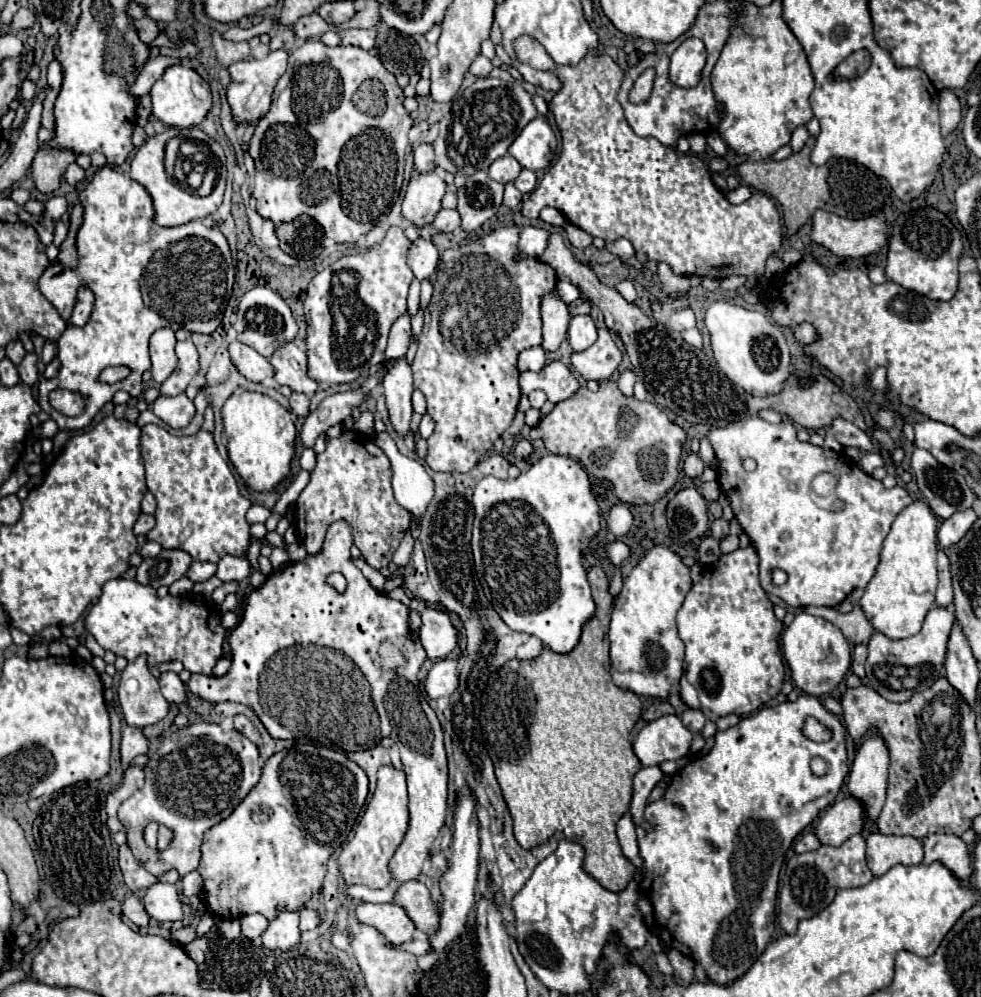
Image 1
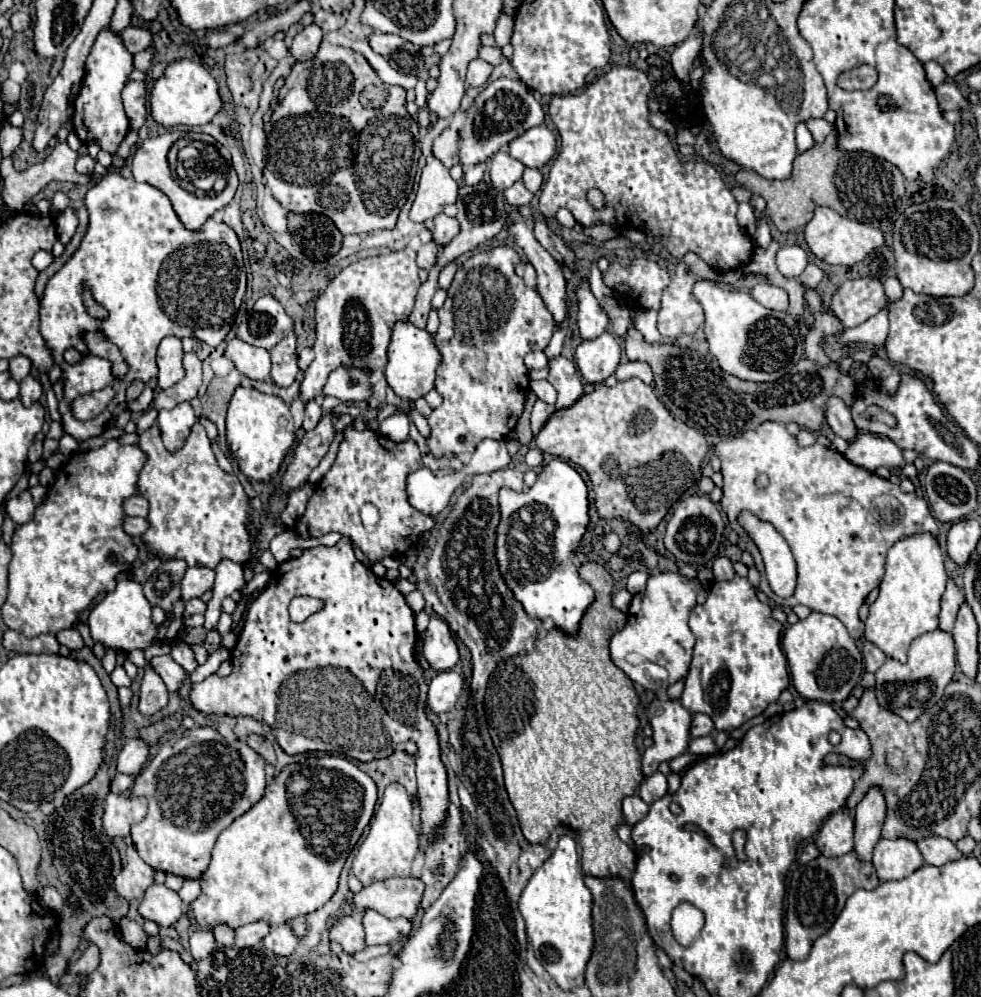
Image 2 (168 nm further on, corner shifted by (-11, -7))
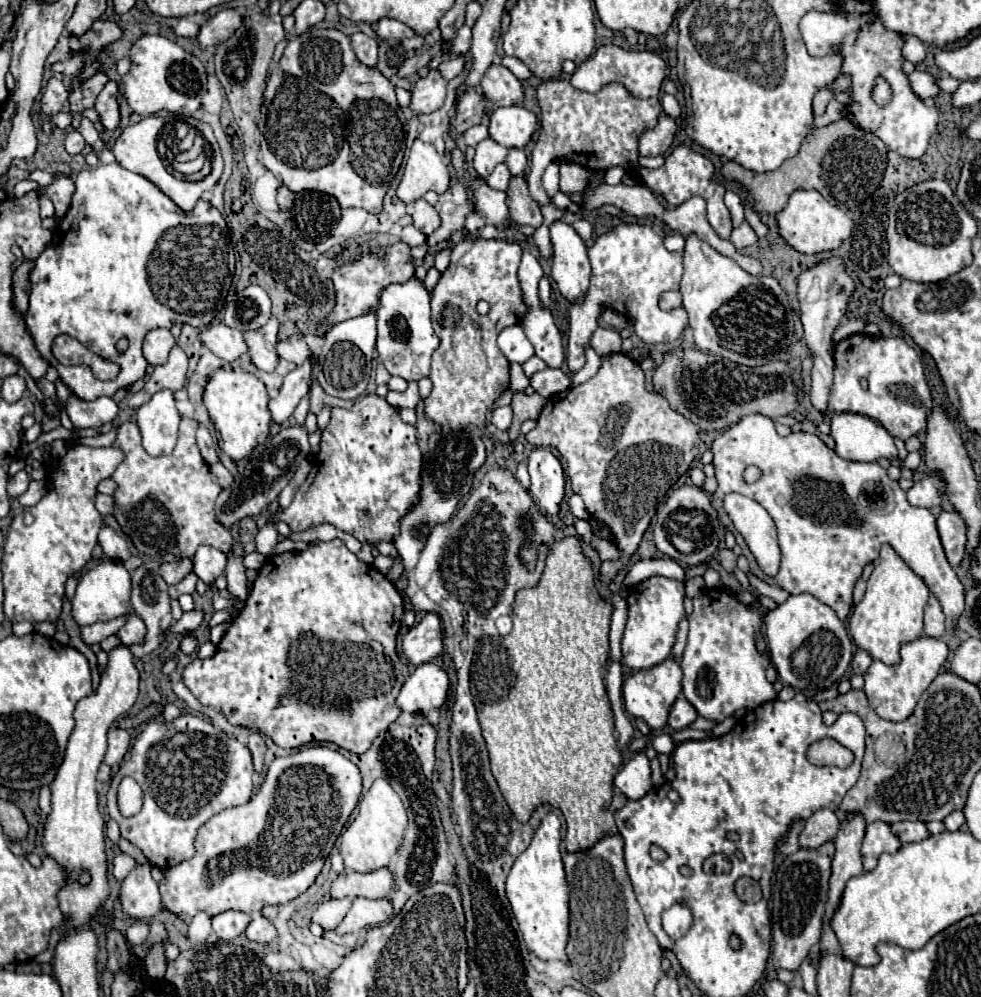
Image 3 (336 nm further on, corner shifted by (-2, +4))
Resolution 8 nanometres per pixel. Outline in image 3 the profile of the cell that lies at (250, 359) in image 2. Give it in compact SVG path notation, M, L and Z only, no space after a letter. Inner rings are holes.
M217 324L217 326L207 326L205 330L201 330L199 334L201 342L219 358L233 362L237 358L241 358L243 354L247 354L247 342L245 336L239 330L233 330L225 324Z

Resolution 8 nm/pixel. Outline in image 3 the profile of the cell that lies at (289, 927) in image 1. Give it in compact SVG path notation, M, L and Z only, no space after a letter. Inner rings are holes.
M255 912L251 914L251 924L245 930L245 936L253 942L273 942L277 938L277 930L271 920L267 920L263 914Z

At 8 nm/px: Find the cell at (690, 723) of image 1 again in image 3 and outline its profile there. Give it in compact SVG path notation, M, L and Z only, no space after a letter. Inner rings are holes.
M681 696L681 698L677 698L677 702L671 708L671 714L669 714L669 722L667 724L673 730L683 730L683 728L691 726L695 722L695 718L697 718L695 708Z

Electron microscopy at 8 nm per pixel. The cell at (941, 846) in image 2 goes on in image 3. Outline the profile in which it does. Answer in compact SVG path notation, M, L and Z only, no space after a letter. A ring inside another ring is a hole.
M897 822L897 824L891 824L891 830L897 834L897 838L903 844L919 842L919 840L925 840L927 836L931 836L931 832L927 830L927 826L923 822Z

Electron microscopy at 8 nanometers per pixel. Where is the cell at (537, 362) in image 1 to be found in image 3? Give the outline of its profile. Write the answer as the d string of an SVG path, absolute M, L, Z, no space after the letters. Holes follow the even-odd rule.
M511 326L511 328L505 328L499 338L497 338L497 346L501 348L501 352L507 356L509 362L517 362L517 364L523 364L527 362L535 352L533 352L533 346L531 342L527 340L527 336L523 334L523 328L521 326Z

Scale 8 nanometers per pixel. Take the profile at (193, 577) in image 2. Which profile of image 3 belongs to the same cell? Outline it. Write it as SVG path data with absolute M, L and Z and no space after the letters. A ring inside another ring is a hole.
M179 558L179 560L169 562L169 564L163 564L163 566L159 568L161 578L163 578L169 586L181 582L189 572L193 572L193 560L191 560L191 558Z

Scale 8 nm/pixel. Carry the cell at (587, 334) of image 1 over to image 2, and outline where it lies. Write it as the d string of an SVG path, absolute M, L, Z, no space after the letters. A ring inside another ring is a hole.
M582 279L578 283L574 293L578 297L578 329L580 329L580 335L582 335L582 339L594 339L596 335L600 335L600 331L606 329L610 319L608 319L606 311L600 307L600 303L596 301L596 297L592 295L586 279Z

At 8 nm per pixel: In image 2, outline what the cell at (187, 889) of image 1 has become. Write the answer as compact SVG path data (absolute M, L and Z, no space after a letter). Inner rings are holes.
M186 879L184 885L182 885L182 889L178 891L178 895L180 895L180 899L182 899L184 903L192 903L192 899L196 899L196 895L200 895L200 885L198 885L198 881Z

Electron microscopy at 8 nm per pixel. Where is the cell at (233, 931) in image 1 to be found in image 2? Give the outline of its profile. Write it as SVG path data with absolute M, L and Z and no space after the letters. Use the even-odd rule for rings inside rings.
M216 925L214 927L214 937L216 937L216 947L232 947L234 945L234 929L228 925Z

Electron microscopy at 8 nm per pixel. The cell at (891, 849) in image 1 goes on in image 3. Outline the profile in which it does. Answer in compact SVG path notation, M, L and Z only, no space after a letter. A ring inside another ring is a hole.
M873 822L867 826L861 856L863 856L863 868L869 872L877 866L877 860L883 852L895 854L901 848L901 840L891 832L889 824Z

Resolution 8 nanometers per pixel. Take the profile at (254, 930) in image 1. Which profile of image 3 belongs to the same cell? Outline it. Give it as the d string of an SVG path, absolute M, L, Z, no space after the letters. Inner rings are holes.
M227 910L227 912L221 912L213 918L213 932L221 940L233 940L233 938L237 938L239 934L245 932L249 922L251 922L249 914Z

